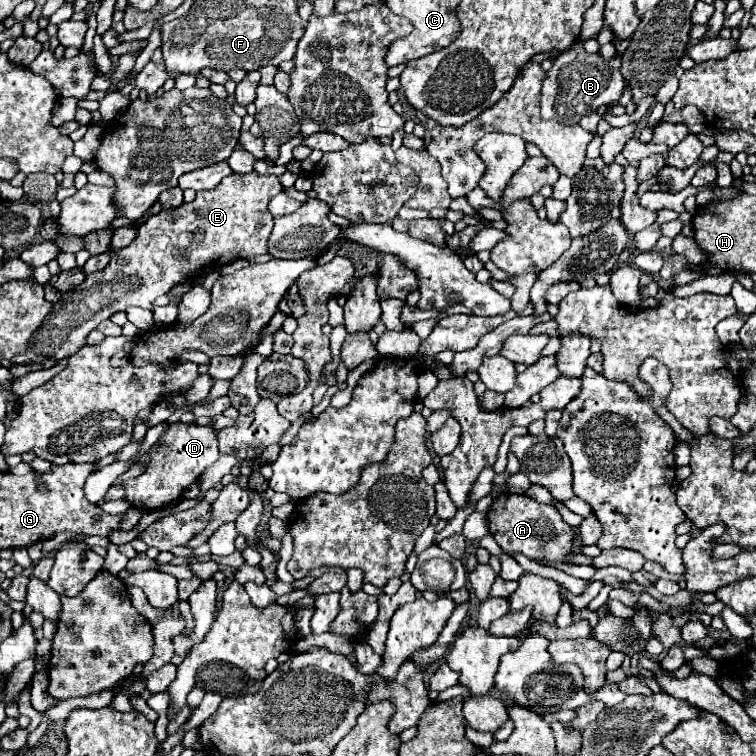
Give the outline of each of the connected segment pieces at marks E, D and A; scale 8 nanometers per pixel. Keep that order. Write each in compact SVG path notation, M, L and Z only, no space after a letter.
M252 171L250 175L228 175L224 177L216 189L212 191L198 191L196 199L192 203L180 205L180 209L164 209L156 215L150 215L146 223L138 227L136 239L124 247L118 249L112 255L112 261L102 269L84 279L74 291L64 293L60 301L54 305L52 313L42 321L40 329L32 335L32 341L28 343L28 353L14 357L16 365L34 365L46 357L54 357L60 361L62 357L74 355L84 343L86 335L98 327L100 321L108 319L110 315L118 311L126 311L128 307L144 307L152 309L156 297L168 293L174 285L180 283L192 283L194 279L202 277L204 273L214 273L220 271L224 265L236 261L236 259L246 259L246 257L256 257L268 253L266 241L272 231L272 213L268 209L268 203L274 195L282 191L282 183L276 175L258 175Z
M172 423L170 429L162 435L160 443L156 445L156 461L152 461L152 469L146 469L136 479L126 481L122 487L126 491L126 501L136 509L160 509L176 499L182 497L184 489L192 485L212 463L220 457L216 433L212 427L200 425L186 425L186 423Z
M502 495L494 501L494 505L488 511L488 527L498 545L508 553L522 553L528 559L546 559L546 561L558 561L564 563L568 555L574 555L574 527L570 527L556 507L548 507L542 503L536 503L534 499L526 495Z

